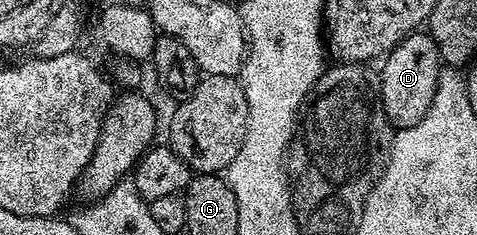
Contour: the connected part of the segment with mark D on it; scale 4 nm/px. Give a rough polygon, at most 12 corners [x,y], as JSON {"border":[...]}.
{"border":[[427,31],[395,44],[379,69],[388,123],[422,122],[442,67]]}

